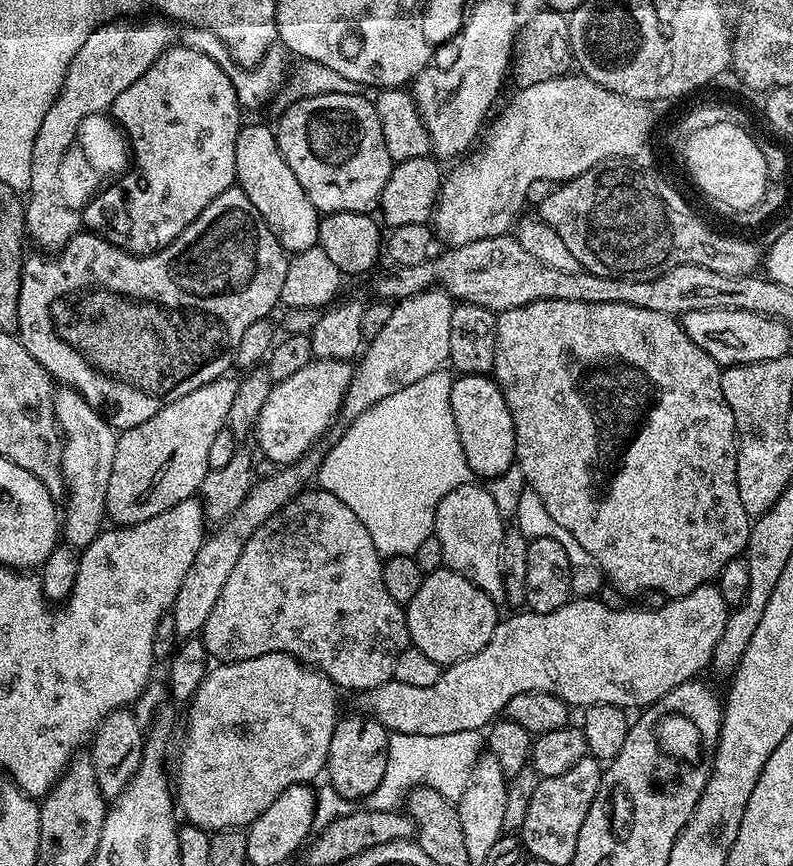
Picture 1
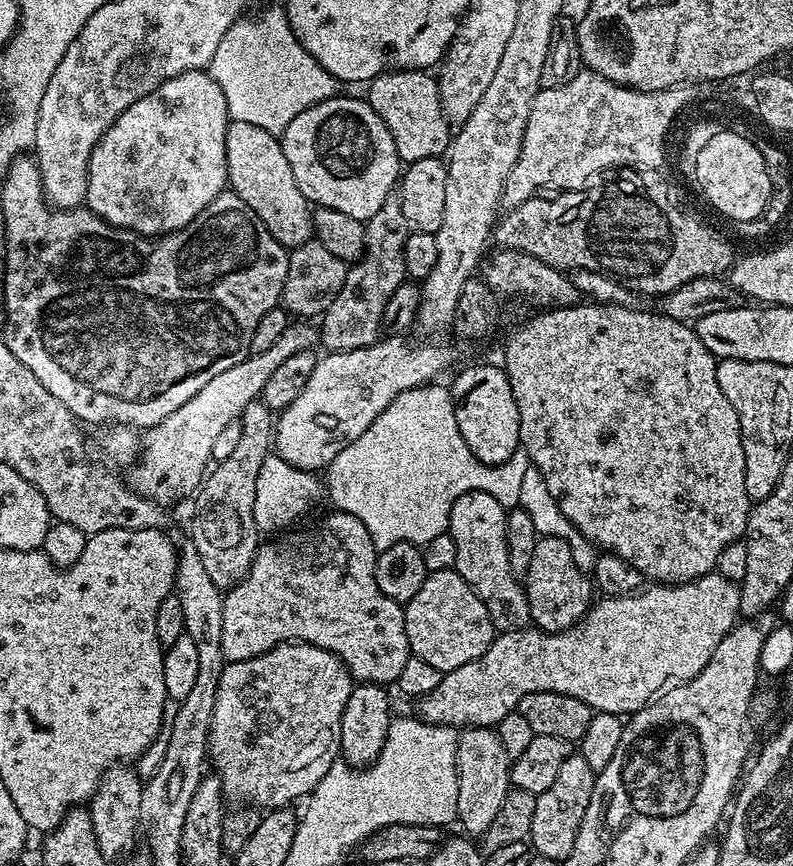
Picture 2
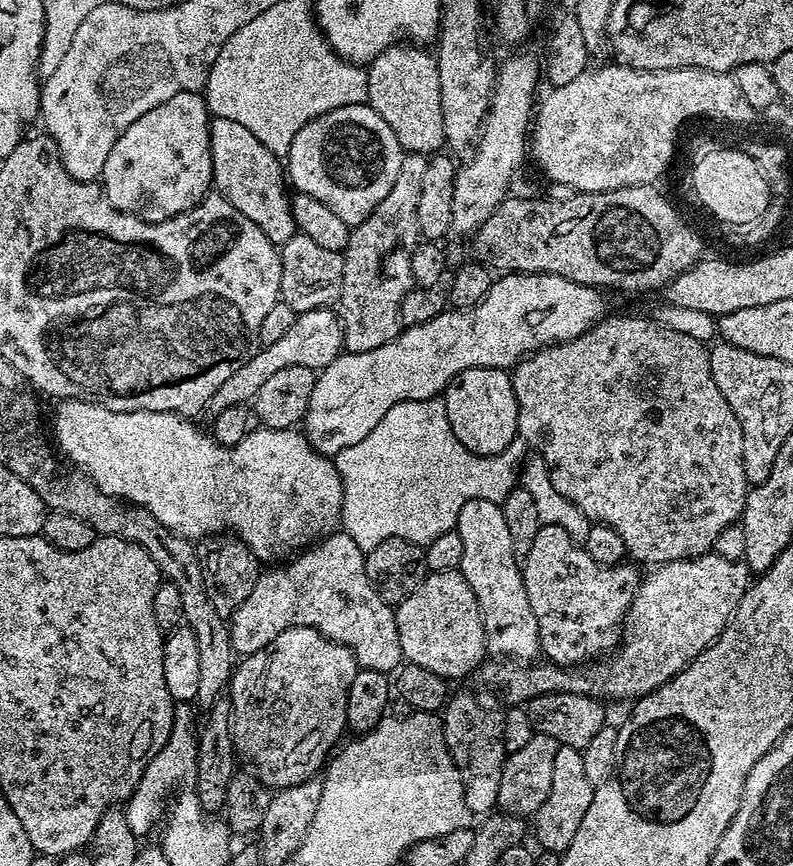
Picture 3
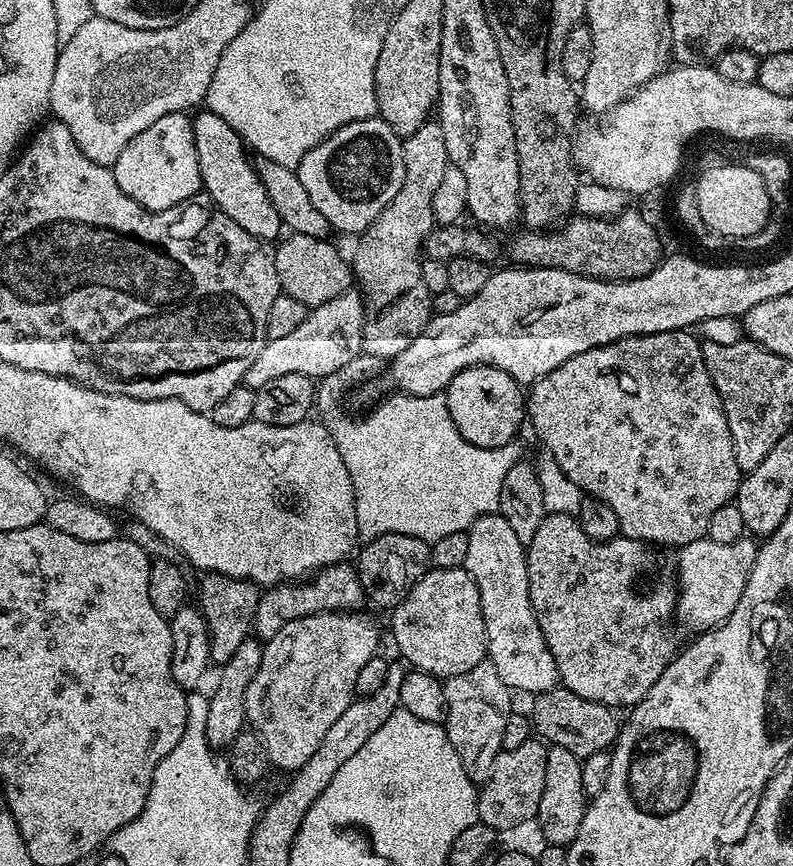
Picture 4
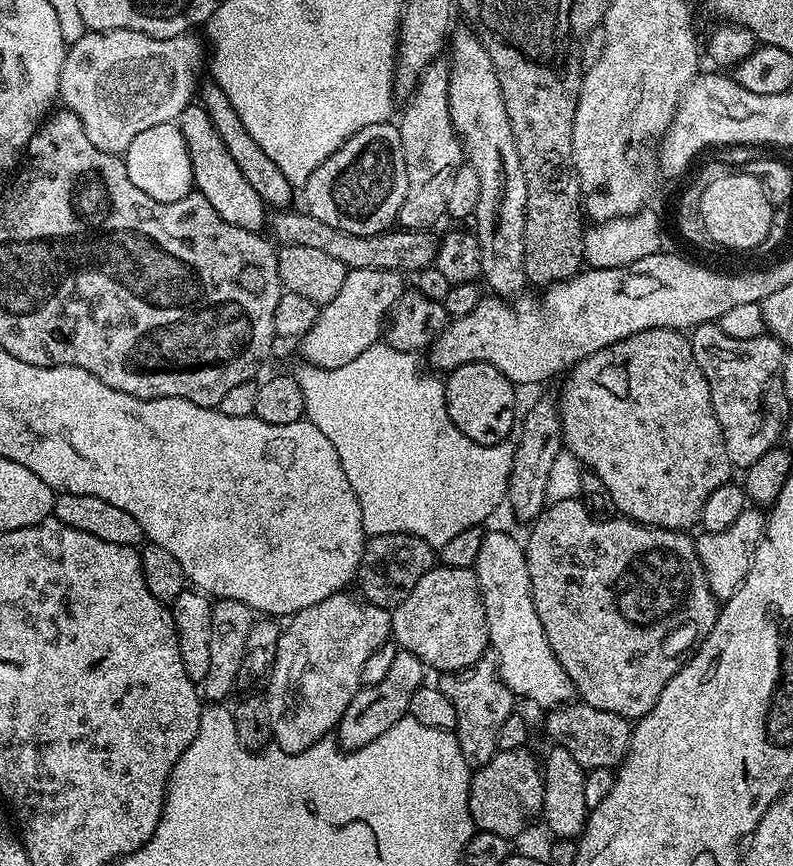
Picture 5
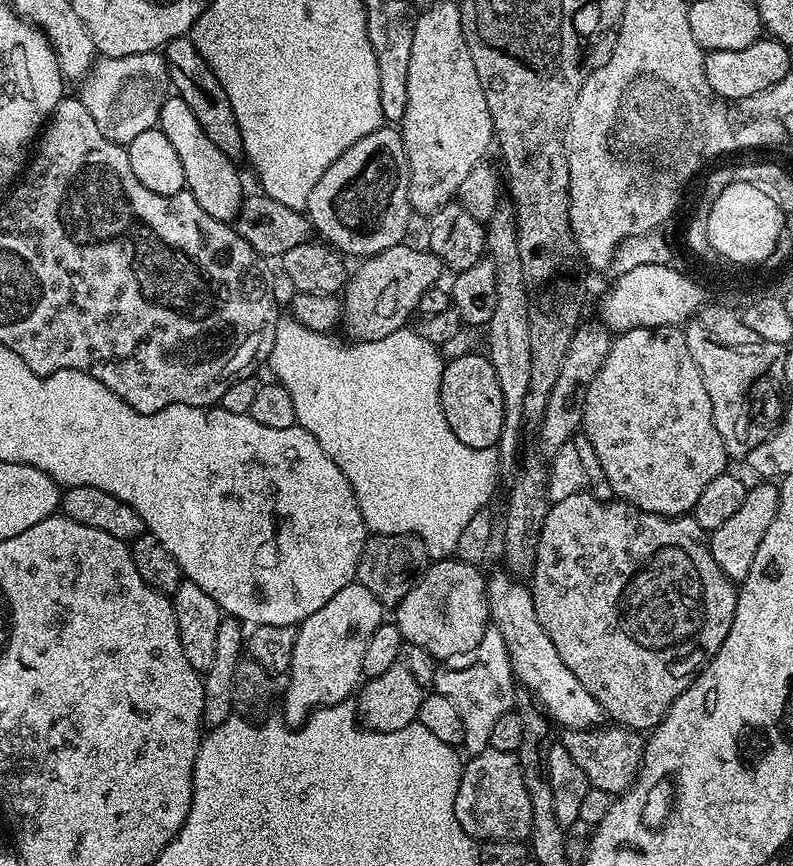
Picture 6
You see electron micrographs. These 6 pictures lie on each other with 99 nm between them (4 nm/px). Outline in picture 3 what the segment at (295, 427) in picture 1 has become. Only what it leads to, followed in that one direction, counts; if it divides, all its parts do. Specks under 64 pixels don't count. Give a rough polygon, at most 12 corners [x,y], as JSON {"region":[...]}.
{"region":[[548,272],[493,279],[319,369],[302,431],[335,458],[462,370],[511,370],[609,311]]}

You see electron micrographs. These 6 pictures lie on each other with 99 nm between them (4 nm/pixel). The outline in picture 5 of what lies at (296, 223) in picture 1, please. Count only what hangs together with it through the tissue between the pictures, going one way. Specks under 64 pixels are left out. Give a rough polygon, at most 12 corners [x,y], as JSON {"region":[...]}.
{"region":[[199,102],[182,110],[195,191],[230,226],[260,232],[266,206]]}

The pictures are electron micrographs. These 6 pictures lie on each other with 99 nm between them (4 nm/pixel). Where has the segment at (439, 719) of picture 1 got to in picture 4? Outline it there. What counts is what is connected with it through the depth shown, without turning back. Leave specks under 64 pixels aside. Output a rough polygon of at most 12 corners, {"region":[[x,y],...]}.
{"region":[[695,540],[676,560],[677,621],[717,628],[738,606],[757,541]]}

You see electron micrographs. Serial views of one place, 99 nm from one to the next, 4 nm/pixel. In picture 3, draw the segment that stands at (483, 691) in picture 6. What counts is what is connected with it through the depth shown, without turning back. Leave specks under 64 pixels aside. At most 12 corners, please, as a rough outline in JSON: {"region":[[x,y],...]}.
{"region":[[455,693],[446,746],[472,814],[496,808],[506,755],[495,695]]}

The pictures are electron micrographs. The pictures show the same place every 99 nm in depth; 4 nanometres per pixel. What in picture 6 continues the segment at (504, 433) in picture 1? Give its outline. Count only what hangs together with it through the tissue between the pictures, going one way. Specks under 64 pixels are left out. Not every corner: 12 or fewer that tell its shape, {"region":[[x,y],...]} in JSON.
{"region":[[487,355],[447,361],[442,414],[458,442],[500,443],[504,411]]}

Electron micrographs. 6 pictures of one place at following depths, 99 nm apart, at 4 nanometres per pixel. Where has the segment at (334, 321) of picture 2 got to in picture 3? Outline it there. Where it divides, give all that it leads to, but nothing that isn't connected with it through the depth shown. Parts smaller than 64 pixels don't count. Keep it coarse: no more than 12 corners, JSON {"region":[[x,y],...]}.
{"region":[[429,157],[352,228],[338,315],[344,351],[402,330]]}

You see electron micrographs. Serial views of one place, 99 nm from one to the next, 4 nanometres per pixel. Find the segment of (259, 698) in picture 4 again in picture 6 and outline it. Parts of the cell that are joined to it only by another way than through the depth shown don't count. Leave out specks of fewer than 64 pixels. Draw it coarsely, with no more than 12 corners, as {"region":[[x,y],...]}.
{"region":[[355,582],[296,628],[282,719],[362,684],[385,605]]}

